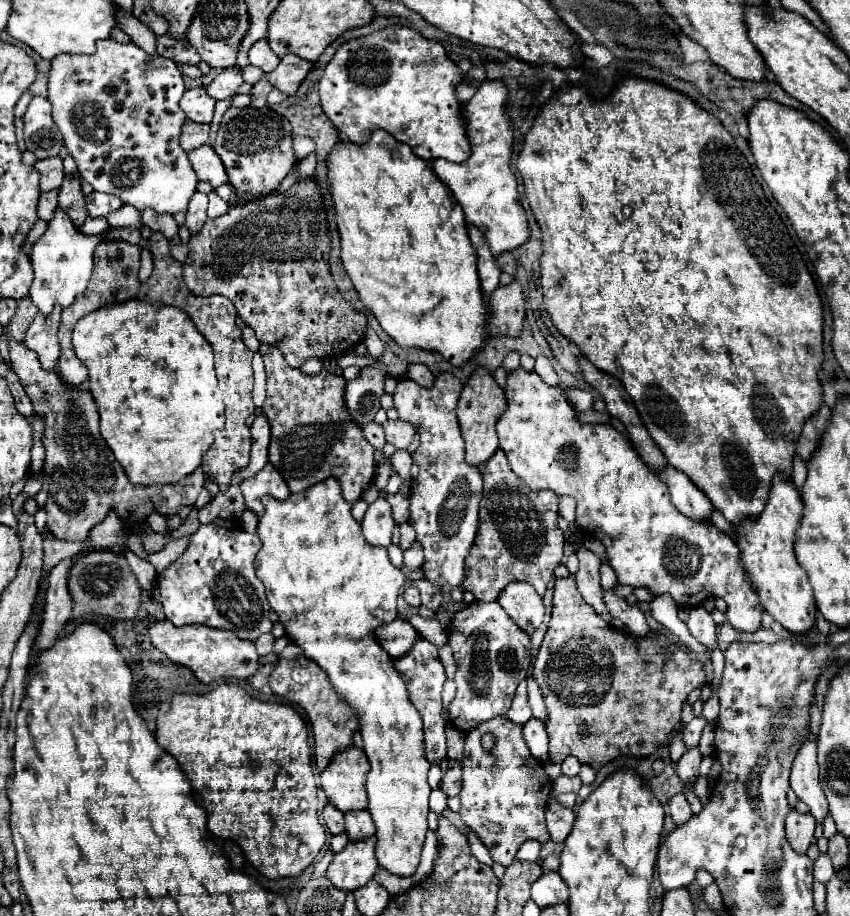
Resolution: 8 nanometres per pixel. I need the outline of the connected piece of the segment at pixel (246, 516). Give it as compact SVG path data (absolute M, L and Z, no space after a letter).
M246 509L246 511L242 513L242 517L240 517L240 525L244 527L244 531L254 533L254 531L256 531L256 525L258 525L258 515L252 513L250 509Z

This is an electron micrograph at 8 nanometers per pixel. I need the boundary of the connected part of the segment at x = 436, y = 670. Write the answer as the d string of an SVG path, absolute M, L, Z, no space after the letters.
M422 639L416 647L410 649L410 653L394 659L394 669L404 677L410 701L414 703L418 713L422 715L422 721L424 721L424 755L432 765L438 765L440 761L446 759L446 735L444 735L446 725L442 719L442 701L440 701L444 681L446 681L446 673L444 673L440 659L438 659L438 649L430 641Z

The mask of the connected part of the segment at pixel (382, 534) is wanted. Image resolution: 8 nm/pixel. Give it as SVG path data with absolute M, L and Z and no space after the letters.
M378 497L378 499L368 507L368 511L366 511L366 515L364 515L364 521L362 521L364 539L366 539L370 545L376 545L376 547L390 547L394 527L396 527L396 523L394 523L394 519L392 519L388 501L382 499L382 497Z

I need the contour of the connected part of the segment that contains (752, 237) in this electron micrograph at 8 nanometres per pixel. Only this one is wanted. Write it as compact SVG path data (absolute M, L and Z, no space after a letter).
M624 77L608 101L588 99L584 89L572 87L566 93L560 93L558 99L542 105L524 139L524 149L516 159L516 169L522 175L526 199L542 229L544 253L540 257L540 281L544 305L556 329L576 343L580 353L586 355L592 365L622 381L642 417L642 423L654 443L662 449L668 463L682 471L712 501L714 509L722 509L722 515L728 521L758 517L762 505L766 505L774 473L782 469L782 473L790 473L792 479L792 461L802 425L822 407L822 385L818 373L824 363L824 313L808 267L804 275L804 259L800 251L792 243L780 215L764 197L762 187L754 179L746 157L738 151L730 133L686 95L652 81Z

